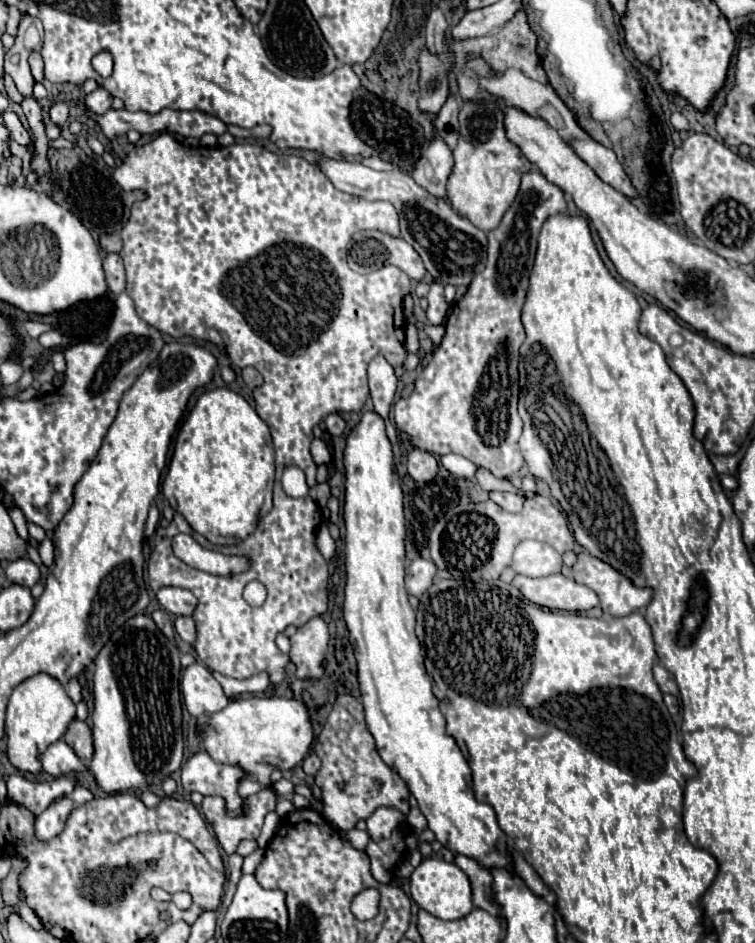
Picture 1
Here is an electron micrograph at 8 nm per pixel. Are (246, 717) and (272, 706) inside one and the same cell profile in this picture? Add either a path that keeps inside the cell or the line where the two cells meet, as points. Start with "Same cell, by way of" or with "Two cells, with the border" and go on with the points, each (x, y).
Same cell, by way of (258, 723)

